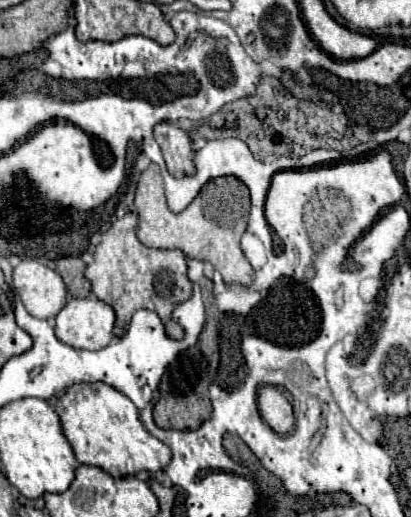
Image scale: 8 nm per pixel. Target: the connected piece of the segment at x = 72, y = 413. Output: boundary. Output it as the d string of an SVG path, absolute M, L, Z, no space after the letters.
M74 385L60 397L56 411L78 463L100 467L114 479L138 475L140 471L154 475L166 469L172 459L172 451L144 429L132 401L122 393L116 393L110 385Z

